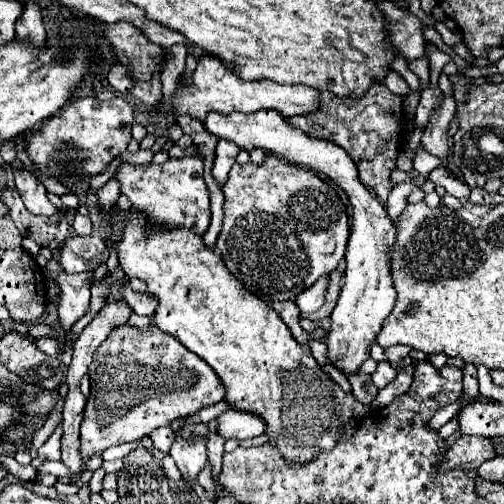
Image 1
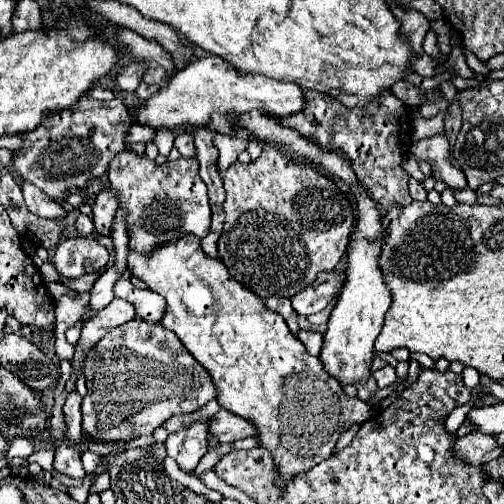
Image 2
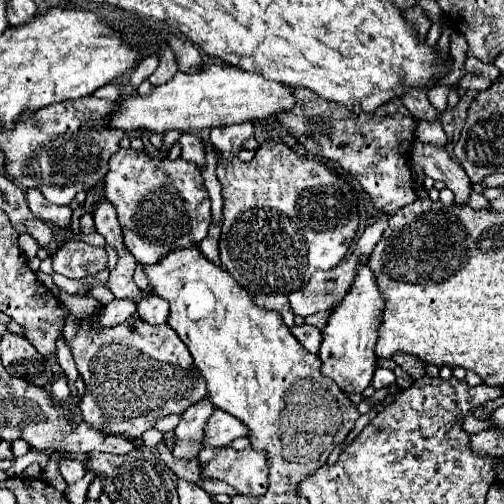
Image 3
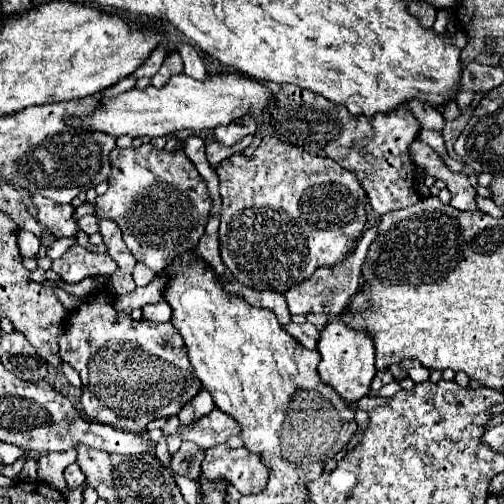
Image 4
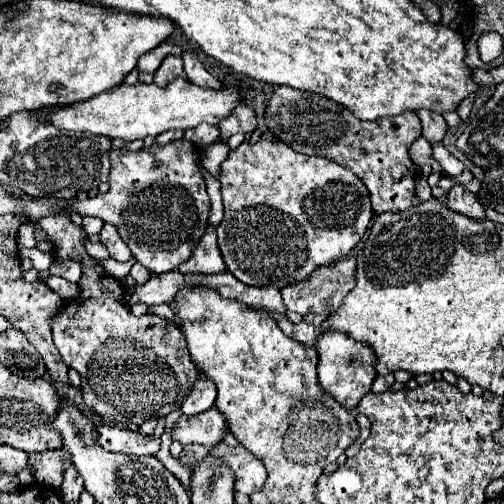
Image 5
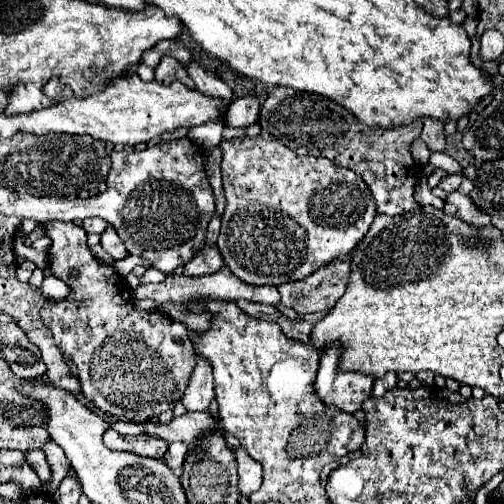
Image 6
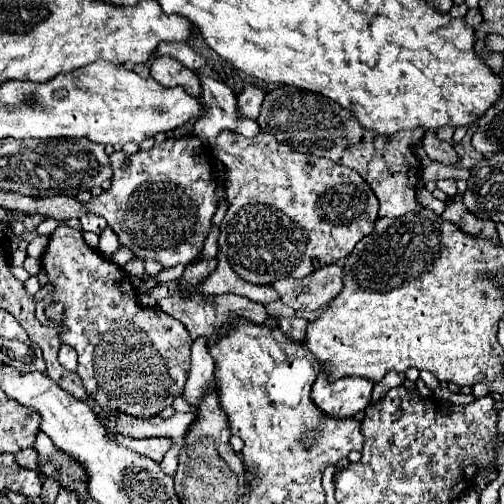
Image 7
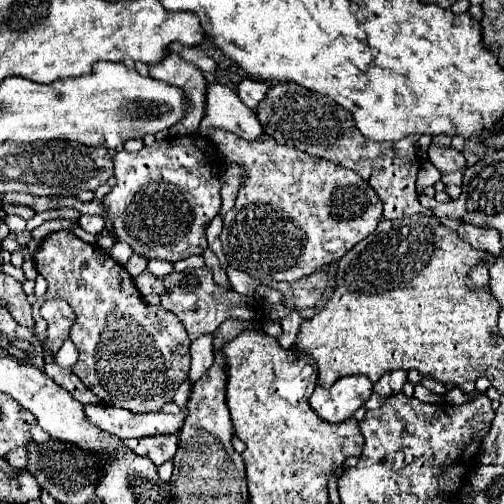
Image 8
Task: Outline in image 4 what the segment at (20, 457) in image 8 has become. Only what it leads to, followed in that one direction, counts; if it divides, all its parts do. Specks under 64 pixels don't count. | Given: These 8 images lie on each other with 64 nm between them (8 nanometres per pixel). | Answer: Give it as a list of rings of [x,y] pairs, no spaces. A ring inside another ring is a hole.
[[[76,450],[68,452],[48,452],[38,458],[38,478],[46,484],[52,484],[56,490],[66,492],[66,480],[64,470],[68,464],[76,460]]]

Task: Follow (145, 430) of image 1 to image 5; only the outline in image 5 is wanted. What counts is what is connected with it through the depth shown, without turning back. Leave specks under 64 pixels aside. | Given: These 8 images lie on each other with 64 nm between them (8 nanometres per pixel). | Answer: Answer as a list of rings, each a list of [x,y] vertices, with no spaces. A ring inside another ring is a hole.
[[[68,214],[44,216],[38,224],[48,234],[58,262],[78,260],[84,268],[78,280],[80,294],[52,316],[52,336],[64,362],[78,370],[82,378],[80,390],[88,410],[106,422],[136,430],[142,422],[168,416],[174,408],[180,408],[198,378],[198,370],[188,356],[188,346],[178,322],[160,320],[152,314],[130,314],[124,304],[124,286],[100,270],[100,264],[88,256],[84,250],[88,234],[82,226],[76,226]]]

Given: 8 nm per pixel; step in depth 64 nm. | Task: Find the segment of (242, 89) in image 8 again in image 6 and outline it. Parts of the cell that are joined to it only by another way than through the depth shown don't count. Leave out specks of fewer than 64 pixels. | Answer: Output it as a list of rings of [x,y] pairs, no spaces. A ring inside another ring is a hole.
[[[242,96],[236,98],[228,112],[226,112],[226,126],[230,128],[246,128],[250,124],[254,124],[258,120],[258,112],[260,112],[260,100],[258,96]]]

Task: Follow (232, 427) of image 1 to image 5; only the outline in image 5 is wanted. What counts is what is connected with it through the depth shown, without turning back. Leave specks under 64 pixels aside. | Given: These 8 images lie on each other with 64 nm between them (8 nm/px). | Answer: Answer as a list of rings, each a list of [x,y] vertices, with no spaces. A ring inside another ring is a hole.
[[[216,408],[188,418],[182,416],[172,428],[172,440],[178,440],[182,444],[202,444],[206,448],[216,446],[226,434],[226,418]]]

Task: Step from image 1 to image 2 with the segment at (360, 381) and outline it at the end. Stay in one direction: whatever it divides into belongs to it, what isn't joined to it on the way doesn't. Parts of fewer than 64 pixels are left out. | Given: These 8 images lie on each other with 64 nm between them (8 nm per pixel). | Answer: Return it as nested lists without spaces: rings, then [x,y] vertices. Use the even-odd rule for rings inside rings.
[[[372,376],[364,384],[356,386],[358,391],[358,398],[362,401],[368,402],[376,393],[378,386]]]

